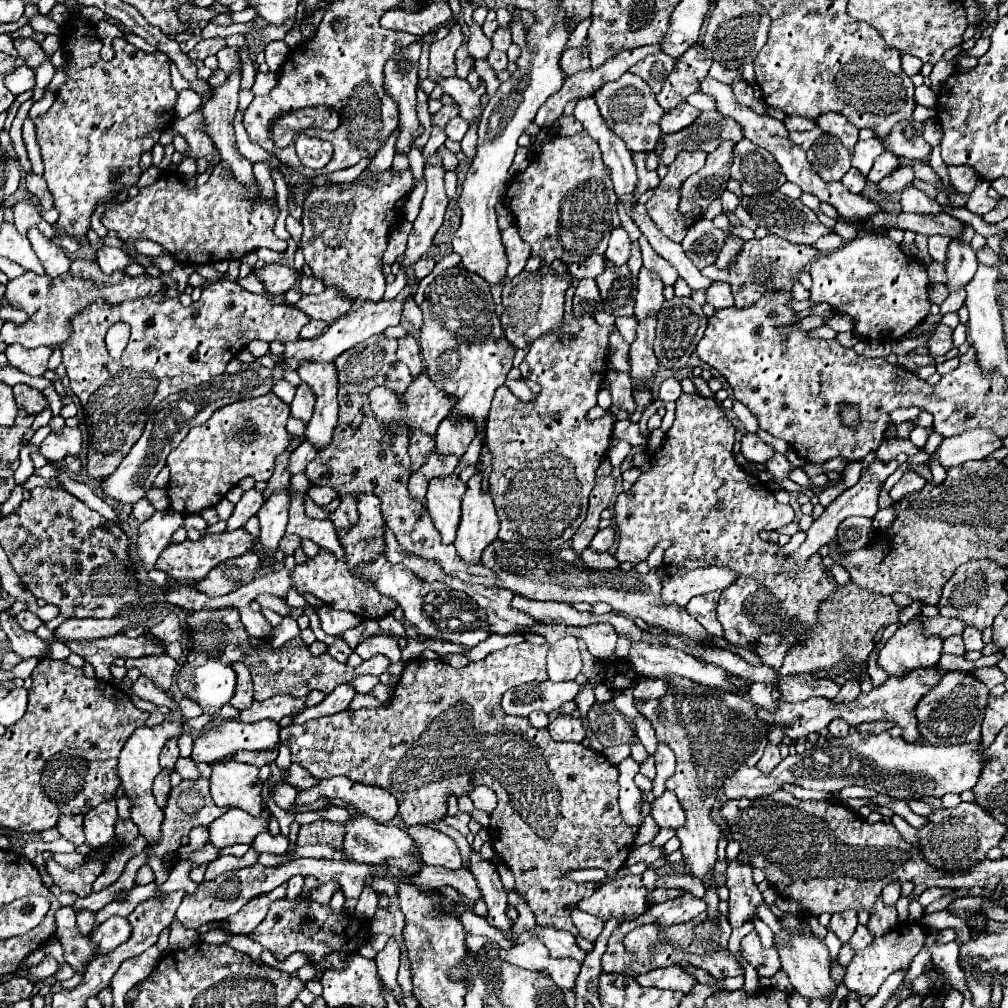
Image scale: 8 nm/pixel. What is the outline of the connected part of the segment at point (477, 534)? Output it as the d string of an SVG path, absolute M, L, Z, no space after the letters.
M479 474L469 480L461 508L463 516L453 544L463 562L481 564L483 550L497 538L499 518L491 496L481 492Z

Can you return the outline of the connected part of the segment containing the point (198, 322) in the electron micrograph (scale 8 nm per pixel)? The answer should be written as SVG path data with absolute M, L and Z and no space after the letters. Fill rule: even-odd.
M229 278L203 286L201 298L187 308L181 306L179 298L163 298L161 290L155 298L141 298L139 302L123 302L119 306L95 302L89 310L77 314L73 318L71 338L65 346L61 346L63 366L67 368L71 390L79 396L87 414L107 414L107 410L135 414L131 430L123 434L123 442L119 442L111 454L89 450L89 476L107 478L117 470L121 462L115 462L115 458L129 454L133 444L139 440L149 414L163 398L223 374L225 366L247 346L249 340L279 340L283 344L299 340L299 332L307 322L309 318L295 306L273 306L267 298L247 292ZM119 320L131 326L131 338L121 360L115 362L105 348L105 332Z

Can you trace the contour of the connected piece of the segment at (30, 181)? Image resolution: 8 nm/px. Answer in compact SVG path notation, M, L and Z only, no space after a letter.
M27 172L27 176L25 176L25 186L27 186L27 190L29 190L31 194L35 194L35 196L41 200L41 206L43 206L45 210L51 208L51 192L47 190L47 184L45 184L45 180L43 180L41 176L37 176L37 174L33 174L33 172Z

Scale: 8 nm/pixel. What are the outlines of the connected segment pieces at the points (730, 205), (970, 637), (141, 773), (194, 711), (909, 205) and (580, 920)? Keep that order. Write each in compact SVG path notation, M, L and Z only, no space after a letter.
M725 190L725 192L721 194L721 204L723 204L723 210L725 210L725 212L733 212L735 206L739 204L739 196L733 194L731 190Z
M965 628L963 630L963 642L965 642L965 650L983 650L983 642L981 642L981 632L975 628Z
M165 720L159 726L143 726L143 728L137 728L129 736L129 740L125 742L125 746L123 746L121 754L119 754L117 772L119 772L121 786L123 786L125 796L131 800L131 820L139 826L139 832L149 840L149 844L153 844L159 838L159 834L161 834L159 826L163 822L163 810L157 806L155 796L153 796L153 780L161 772L159 754L161 754L163 746L171 738L177 738L181 732L183 732L181 722L169 722L169 720Z
M183 698L183 700L179 702L179 708L181 708L181 714L183 714L185 718L195 718L195 716L201 716L201 714L203 714L203 712L201 712L201 706L199 706L197 702L189 700L189 698Z
M907 186L901 194L901 208L903 212L919 212L919 214L939 214L943 208L937 200L927 198L915 186Z
M579 908L573 910L571 918L573 918L573 924L577 926L579 934L581 934L583 938L591 940L591 942L595 942L597 936L601 934L601 930L603 930L603 920L601 920L601 918L595 918L595 916L579 910Z

